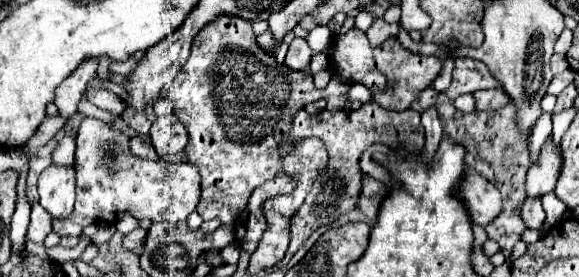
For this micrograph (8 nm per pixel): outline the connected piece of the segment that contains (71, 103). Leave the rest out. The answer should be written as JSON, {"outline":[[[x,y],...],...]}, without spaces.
{"outline":[[[88,60],[82,62],[78,66],[78,70],[74,70],[56,90],[56,106],[58,106],[58,114],[62,114],[64,120],[72,118],[76,114],[76,106],[86,90],[86,84],[92,80],[94,72],[96,72],[98,60]]]}

